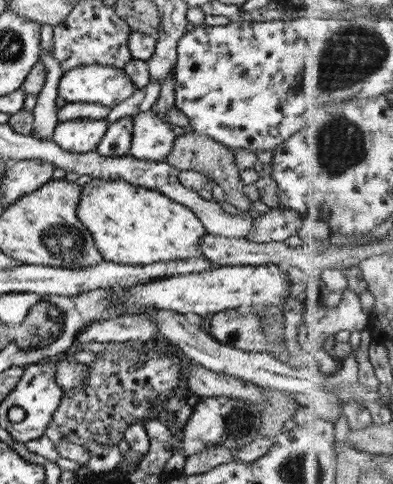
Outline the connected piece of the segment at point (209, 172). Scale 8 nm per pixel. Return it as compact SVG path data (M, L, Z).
M186 130L184 134L174 137L172 149L164 162L178 171L191 170L213 180L223 191L226 202L234 205L238 210L246 212L252 201L242 191L243 185L238 174L239 171L233 164L234 154L233 149L224 147L206 135Z

